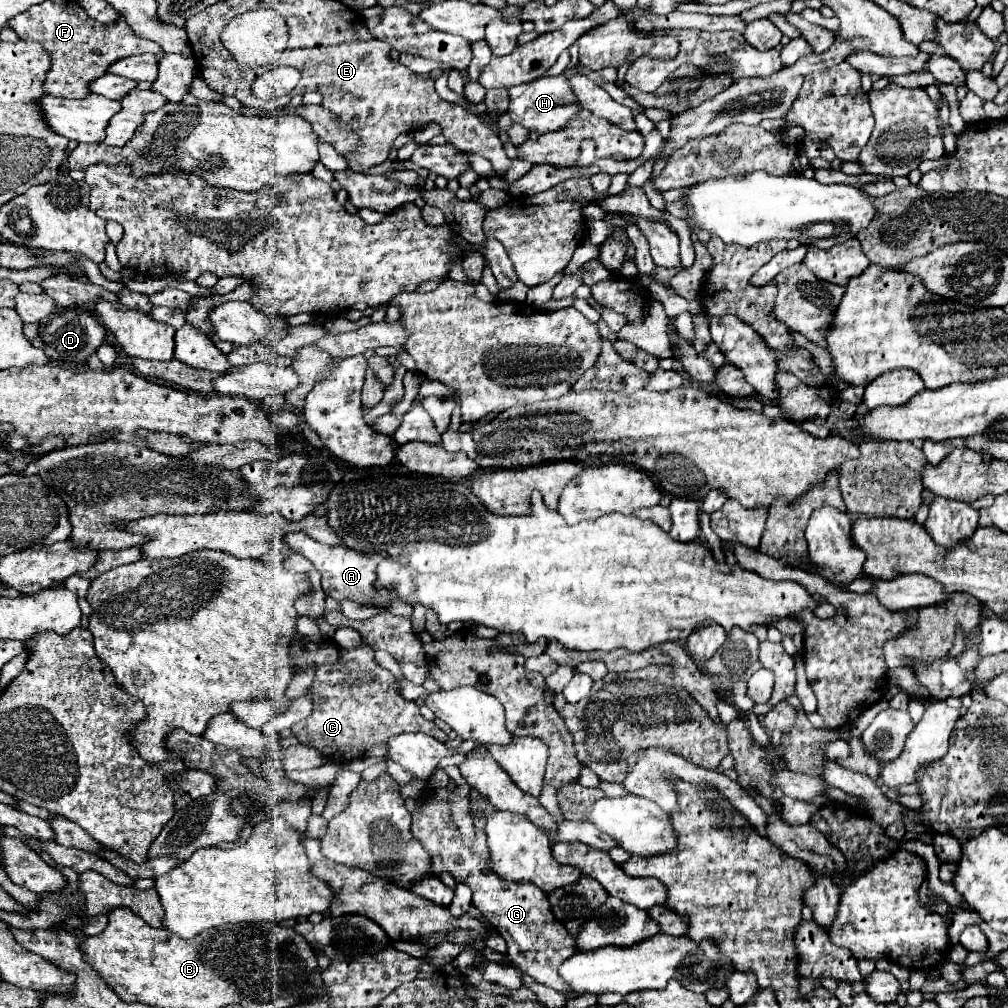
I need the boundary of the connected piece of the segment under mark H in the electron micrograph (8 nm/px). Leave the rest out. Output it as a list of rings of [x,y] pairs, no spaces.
[[[564,74],[560,76],[544,76],[540,82],[530,82],[528,86],[516,86],[510,90],[510,118],[518,124],[522,124],[528,130],[542,132],[556,132],[566,128],[566,124],[580,112],[576,108],[576,96],[572,94],[570,82]]]

